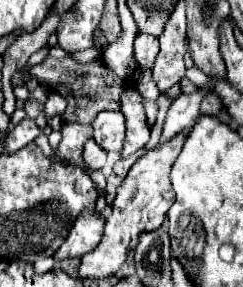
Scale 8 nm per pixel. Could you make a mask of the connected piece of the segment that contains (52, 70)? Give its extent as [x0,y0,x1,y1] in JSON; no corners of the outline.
[23,48,129,122]

